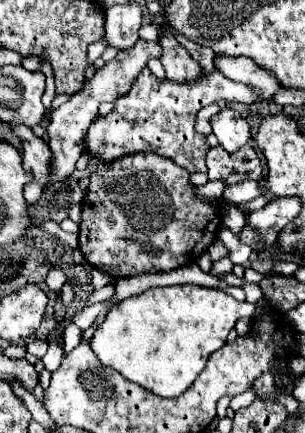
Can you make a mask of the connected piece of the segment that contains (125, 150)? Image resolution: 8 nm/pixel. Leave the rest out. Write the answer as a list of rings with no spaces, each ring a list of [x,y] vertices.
[[[145,68],[137,76],[131,92],[115,102],[115,110],[105,118],[93,120],[93,124],[87,128],[81,142],[83,152],[91,154],[91,158],[99,158],[99,164],[109,164],[137,152],[155,152],[159,156],[171,158],[177,166],[185,168],[191,174],[207,172],[205,154],[209,146],[205,142],[205,136],[197,134],[193,128],[195,116],[203,106],[225,98],[243,104],[263,102],[259,90],[229,80],[219,72],[210,77],[203,76],[199,84],[171,84],[169,80],[159,82],[149,72],[149,68]]]

